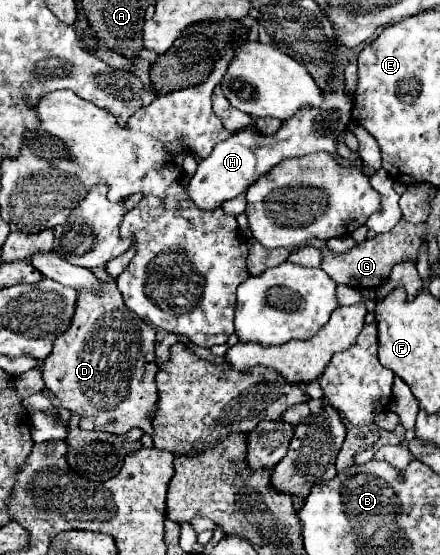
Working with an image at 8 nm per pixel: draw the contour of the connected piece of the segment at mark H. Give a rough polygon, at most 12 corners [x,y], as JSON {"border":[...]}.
{"border":[[344,82],[324,88],[276,136],[240,130],[186,186],[200,210],[246,192],[276,162],[334,142],[350,124]]}

